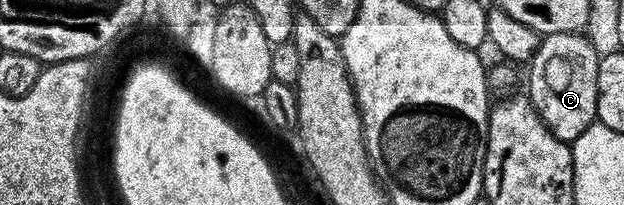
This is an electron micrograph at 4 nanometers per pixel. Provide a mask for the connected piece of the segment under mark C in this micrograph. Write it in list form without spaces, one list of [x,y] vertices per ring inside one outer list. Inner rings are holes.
[[[554,33],[541,38],[528,67],[530,75],[526,77],[526,95],[540,119],[559,140],[571,143],[597,120],[600,59],[585,34]]]

